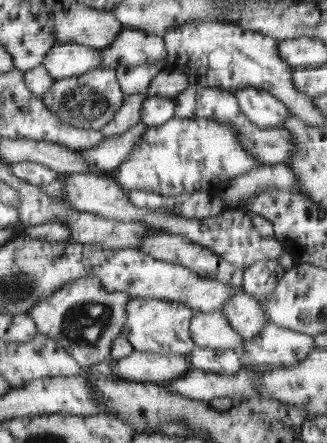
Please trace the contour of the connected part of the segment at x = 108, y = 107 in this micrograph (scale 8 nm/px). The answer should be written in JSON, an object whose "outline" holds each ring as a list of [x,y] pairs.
{"outline":[[[90,69],[76,77],[55,80],[50,91],[42,95],[44,103],[63,123],[76,128],[100,131],[115,118],[126,102],[122,86],[116,82],[116,69]]]}

